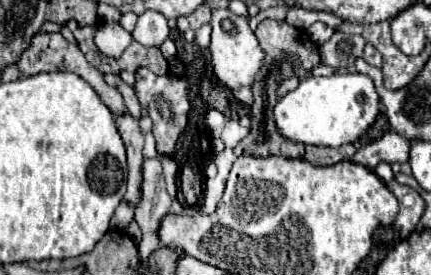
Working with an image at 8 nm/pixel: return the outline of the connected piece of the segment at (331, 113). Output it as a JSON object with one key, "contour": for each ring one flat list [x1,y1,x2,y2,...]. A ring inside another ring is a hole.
{"contour":[[333,73,329,77,305,77,295,91,279,97,273,117,279,135,293,143,341,147,353,143,375,121,379,95,373,81,361,73]]}

